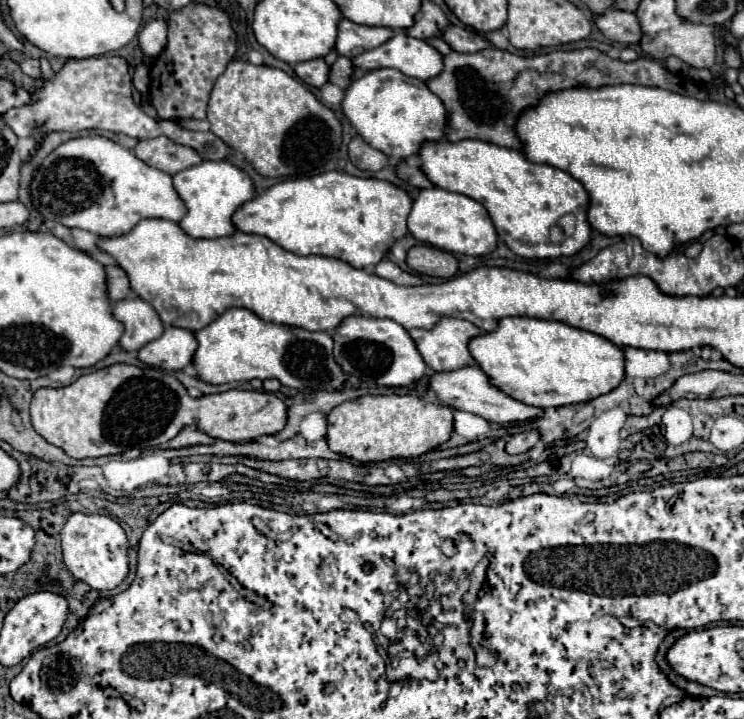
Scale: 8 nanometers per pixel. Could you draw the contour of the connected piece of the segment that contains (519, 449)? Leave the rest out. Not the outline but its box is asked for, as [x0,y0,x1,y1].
[505,431,539,455]

